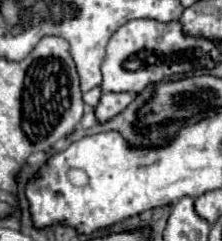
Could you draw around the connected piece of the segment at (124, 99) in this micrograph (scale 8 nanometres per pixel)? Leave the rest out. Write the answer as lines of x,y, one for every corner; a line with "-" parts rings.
105,93
99,101
99,105
95,107
95,117
97,121
105,123
109,119
113,119
115,115
119,115
131,101
135,99
133,93

